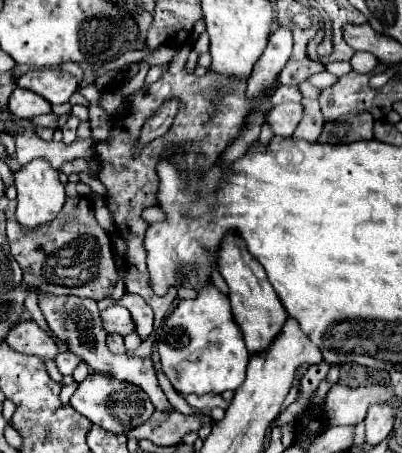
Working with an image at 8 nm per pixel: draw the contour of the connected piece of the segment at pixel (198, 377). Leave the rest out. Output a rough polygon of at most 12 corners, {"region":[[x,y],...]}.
{"region":[[212,283],[158,337],[178,393],[236,391],[248,349]]}

